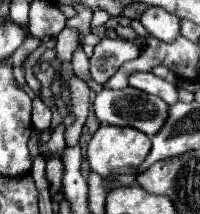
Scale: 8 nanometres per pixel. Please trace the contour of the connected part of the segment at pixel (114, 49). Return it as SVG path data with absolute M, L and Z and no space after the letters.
M103 38L97 46L95 46L95 52L93 56L89 58L89 64L91 64L91 78L97 82L97 84L105 84L113 72L117 72L117 68L127 62L127 60L133 60L139 56L139 48L127 40L121 40L121 38Z

